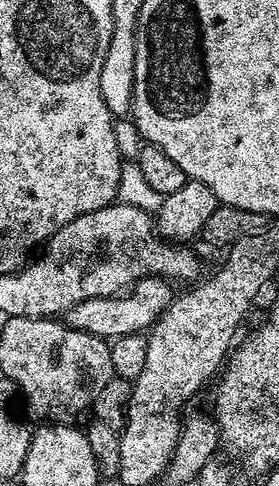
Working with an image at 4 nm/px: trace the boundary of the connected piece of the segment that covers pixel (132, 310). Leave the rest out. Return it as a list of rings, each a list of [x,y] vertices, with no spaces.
[[[148,276],[139,279],[132,289],[119,293],[116,297],[85,299],[83,303],[75,303],[75,307],[63,314],[63,321],[73,329],[106,339],[144,334],[173,302],[174,296],[174,286],[165,278]]]

